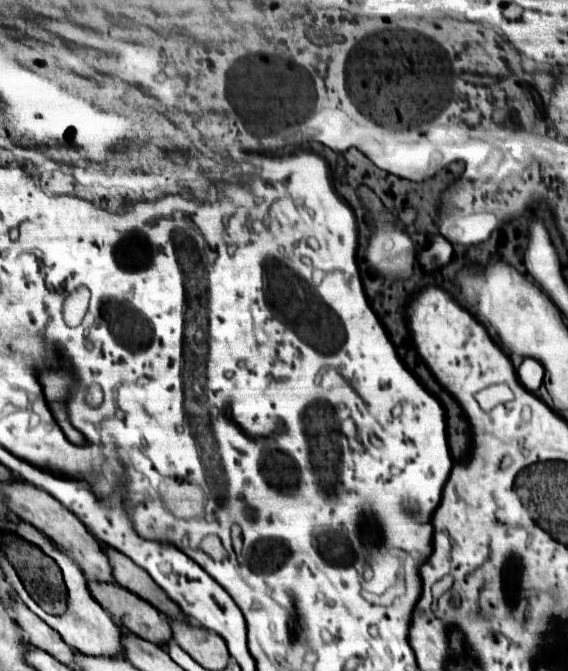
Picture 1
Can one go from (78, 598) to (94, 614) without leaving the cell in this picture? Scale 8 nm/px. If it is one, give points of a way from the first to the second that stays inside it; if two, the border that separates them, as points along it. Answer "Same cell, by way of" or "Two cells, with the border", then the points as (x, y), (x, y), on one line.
Same cell, by way of (83, 608)

